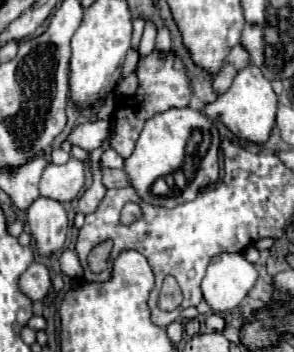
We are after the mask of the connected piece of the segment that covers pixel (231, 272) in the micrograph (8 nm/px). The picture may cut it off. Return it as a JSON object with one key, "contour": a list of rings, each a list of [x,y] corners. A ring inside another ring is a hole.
{"contour":[[[217,254],[201,282],[203,298],[215,312],[235,308],[257,280],[257,270],[243,254]]]}

